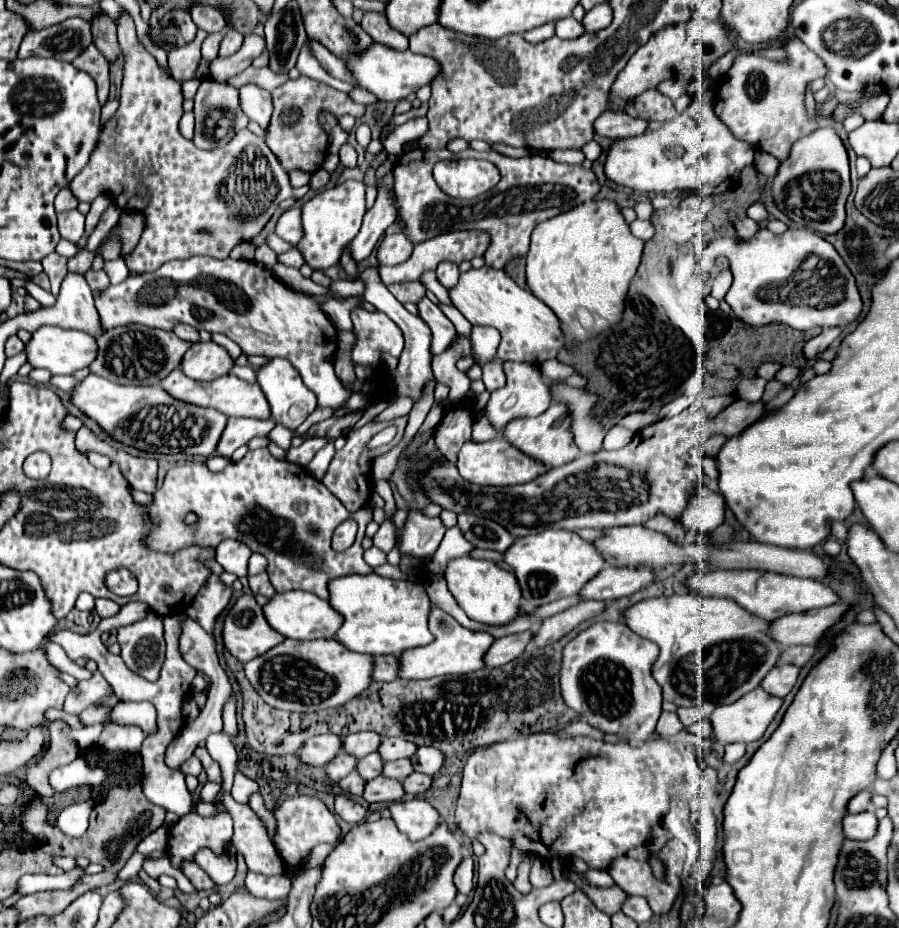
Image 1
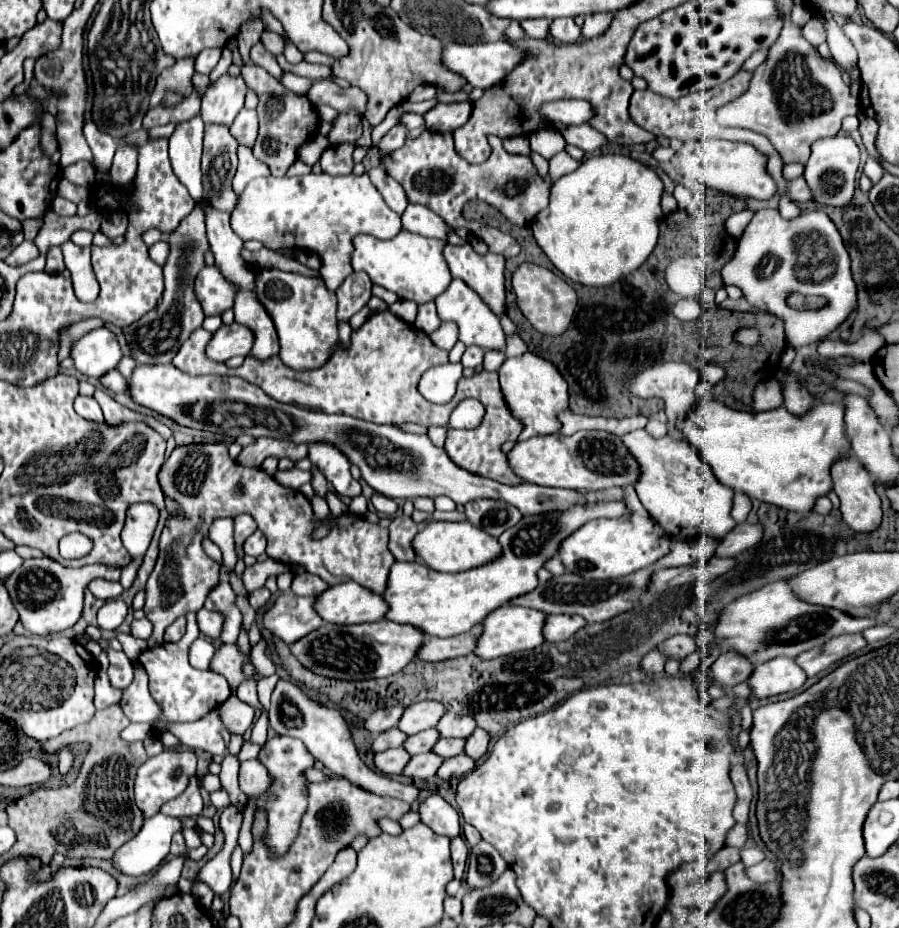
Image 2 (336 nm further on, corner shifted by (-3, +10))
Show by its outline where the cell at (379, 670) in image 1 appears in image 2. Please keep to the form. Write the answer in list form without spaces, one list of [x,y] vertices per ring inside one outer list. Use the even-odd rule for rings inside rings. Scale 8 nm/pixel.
[[[460,634],[452,638],[428,636],[424,640],[424,646],[420,646],[416,658],[422,662],[442,662],[448,658],[472,654],[474,646],[476,646],[476,638],[472,634]]]

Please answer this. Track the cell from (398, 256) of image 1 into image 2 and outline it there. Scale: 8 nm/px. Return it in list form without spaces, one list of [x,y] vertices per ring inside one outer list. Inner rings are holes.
[[[372,168],[370,170],[370,180],[372,184],[376,186],[376,190],[382,194],[384,202],[396,212],[396,214],[402,214],[408,206],[408,200],[406,200],[406,194],[404,194],[404,188],[394,180],[390,178],[382,168]]]

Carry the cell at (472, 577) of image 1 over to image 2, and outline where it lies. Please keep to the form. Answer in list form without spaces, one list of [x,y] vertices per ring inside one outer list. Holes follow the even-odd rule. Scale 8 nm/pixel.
[[[428,522],[426,526],[420,528],[412,542],[416,554],[432,568],[438,572],[466,572],[476,566],[484,566],[502,554],[502,546],[498,540],[484,530],[472,526],[470,522]]]

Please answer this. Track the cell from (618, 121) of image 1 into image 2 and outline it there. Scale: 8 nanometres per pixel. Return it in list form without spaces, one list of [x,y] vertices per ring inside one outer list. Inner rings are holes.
[[[556,100],[542,106],[542,116],[550,122],[578,126],[586,124],[588,118],[592,118],[592,104],[584,100]]]

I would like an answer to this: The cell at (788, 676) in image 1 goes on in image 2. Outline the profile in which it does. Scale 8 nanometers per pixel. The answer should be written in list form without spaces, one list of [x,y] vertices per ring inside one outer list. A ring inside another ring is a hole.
[[[844,634],[838,638],[830,638],[826,644],[806,650],[796,658],[796,664],[806,672],[806,676],[816,676],[818,672],[826,670],[830,664],[856,654],[858,650],[866,648],[866,640],[862,634]]]

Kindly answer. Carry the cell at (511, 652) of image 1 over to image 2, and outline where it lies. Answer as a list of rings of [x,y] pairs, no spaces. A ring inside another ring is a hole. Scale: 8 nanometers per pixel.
[[[550,614],[550,616],[546,616],[546,624],[544,624],[544,640],[546,642],[568,640],[584,624],[586,624],[586,620],[580,616],[566,616],[566,614],[554,616],[554,614]]]

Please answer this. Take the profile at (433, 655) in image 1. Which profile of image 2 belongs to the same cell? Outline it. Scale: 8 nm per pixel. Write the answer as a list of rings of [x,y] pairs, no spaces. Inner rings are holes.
[[[500,606],[500,610],[492,610],[488,618],[482,622],[482,634],[476,638],[476,650],[474,654],[478,658],[490,660],[490,658],[500,658],[506,654],[522,652],[522,650],[532,650],[544,642],[542,638],[542,626],[544,626],[544,612],[532,610],[532,608],[520,608],[520,606]]]

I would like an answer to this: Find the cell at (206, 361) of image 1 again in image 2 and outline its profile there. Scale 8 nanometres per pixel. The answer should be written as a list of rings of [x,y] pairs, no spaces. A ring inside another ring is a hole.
[[[230,324],[230,326],[220,326],[216,330],[206,346],[208,358],[214,362],[226,362],[228,358],[234,356],[246,356],[252,348],[252,332],[246,326],[240,324]]]

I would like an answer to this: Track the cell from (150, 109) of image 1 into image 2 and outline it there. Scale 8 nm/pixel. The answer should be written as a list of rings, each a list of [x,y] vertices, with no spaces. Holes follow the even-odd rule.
[[[242,108],[236,116],[236,120],[232,122],[232,126],[236,126],[236,140],[248,148],[254,146],[256,136],[258,136],[258,120],[256,120],[256,110],[248,110]]]

